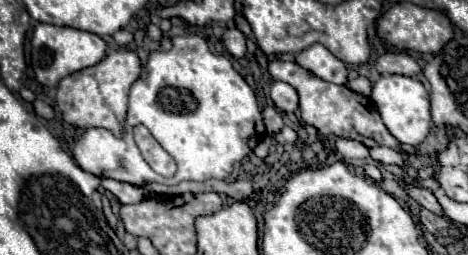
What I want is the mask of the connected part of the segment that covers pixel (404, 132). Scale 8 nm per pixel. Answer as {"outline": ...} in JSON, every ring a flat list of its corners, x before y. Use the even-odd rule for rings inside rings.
{"outline":[[382,75,370,93,372,103,376,105,386,129,404,145,418,147,430,131,430,99,424,85,414,77,404,75]]}

